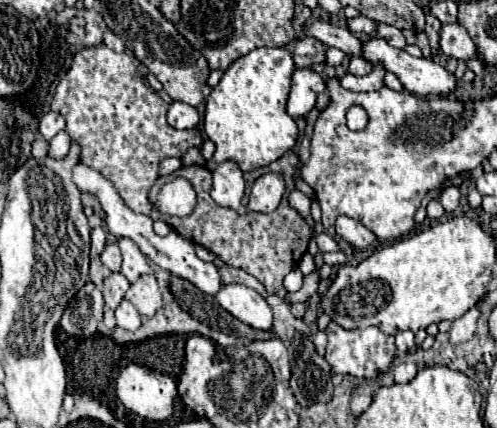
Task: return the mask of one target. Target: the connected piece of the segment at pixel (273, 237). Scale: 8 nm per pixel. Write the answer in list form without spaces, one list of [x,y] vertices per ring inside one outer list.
[[[287,151],[281,159],[273,161],[271,165],[265,165],[265,167],[259,167],[257,171],[251,171],[251,173],[245,173],[245,197],[243,197],[243,203],[249,201],[249,193],[251,193],[251,185],[253,181],[263,175],[263,173],[269,173],[269,171],[279,171],[285,175],[285,183],[287,183],[287,189],[285,189],[285,195],[281,199],[281,205],[273,211],[273,213],[247,213],[247,215],[239,215],[235,213],[233,209],[227,209],[227,207],[219,207],[209,194],[212,185],[212,174],[205,167],[199,167],[199,165],[191,165],[191,167],[181,167],[177,169],[175,173],[171,173],[169,177],[159,177],[155,181],[155,185],[151,187],[149,191],[149,201],[155,203],[157,199],[157,191],[161,189],[161,185],[165,185],[167,181],[171,181],[173,177],[183,177],[187,179],[195,193],[197,193],[197,205],[193,209],[191,215],[187,217],[171,217],[171,215],[163,215],[159,213],[157,209],[151,211],[151,219],[153,221],[165,221],[169,227],[173,227],[181,237],[185,237],[187,241],[195,243],[195,245],[203,245],[207,247],[209,251],[213,251],[217,257],[221,257],[227,265],[231,267],[239,267],[239,269],[245,269],[247,273],[255,275],[261,283],[265,283],[265,289],[271,291],[271,293],[277,293],[279,297],[285,295],[285,287],[283,287],[283,277],[295,267],[295,263],[299,263],[301,255],[307,251],[307,245],[309,245],[309,239],[311,239],[311,227],[307,225],[307,221],[289,205],[287,197],[291,193],[291,189],[295,189],[295,179],[293,179],[293,173],[295,173],[295,167],[297,167],[299,159],[293,151]]]

